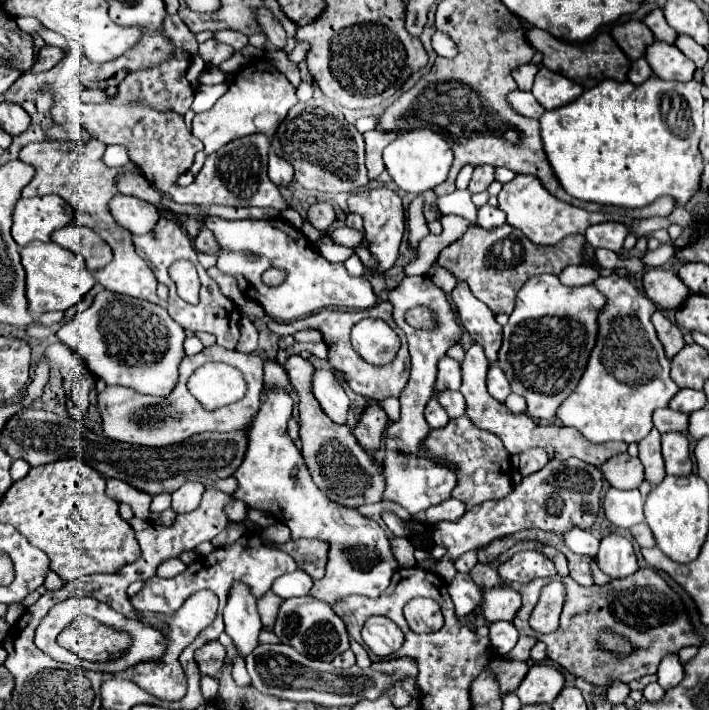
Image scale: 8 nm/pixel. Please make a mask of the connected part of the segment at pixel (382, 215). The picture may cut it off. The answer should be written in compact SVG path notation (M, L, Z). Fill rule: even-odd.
M366 188L362 192L354 192L348 196L348 208L350 212L356 212L364 218L366 240L370 242L370 252L380 262L380 272L386 272L398 258L398 248L404 234L404 226L406 226L406 216L404 216L400 196L388 188L372 188L372 190Z

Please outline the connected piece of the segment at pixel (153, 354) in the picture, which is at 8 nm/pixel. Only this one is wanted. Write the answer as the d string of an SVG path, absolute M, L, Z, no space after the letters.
M102 290L90 308L60 326L56 336L108 386L126 386L158 398L170 396L178 382L178 364L186 356L184 328L170 318L164 306L108 290Z

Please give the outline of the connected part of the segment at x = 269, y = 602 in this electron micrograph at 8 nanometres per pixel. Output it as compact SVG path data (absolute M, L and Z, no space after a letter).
M266 592L258 600L258 614L260 614L264 626L272 626L276 622L276 614L278 614L280 606L282 606L282 598L274 592Z

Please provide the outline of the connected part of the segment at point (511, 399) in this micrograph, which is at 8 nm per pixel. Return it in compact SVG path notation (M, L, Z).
M510 394L504 404L506 404L506 408L510 408L510 412L516 412L516 414L526 412L526 400L518 394Z

